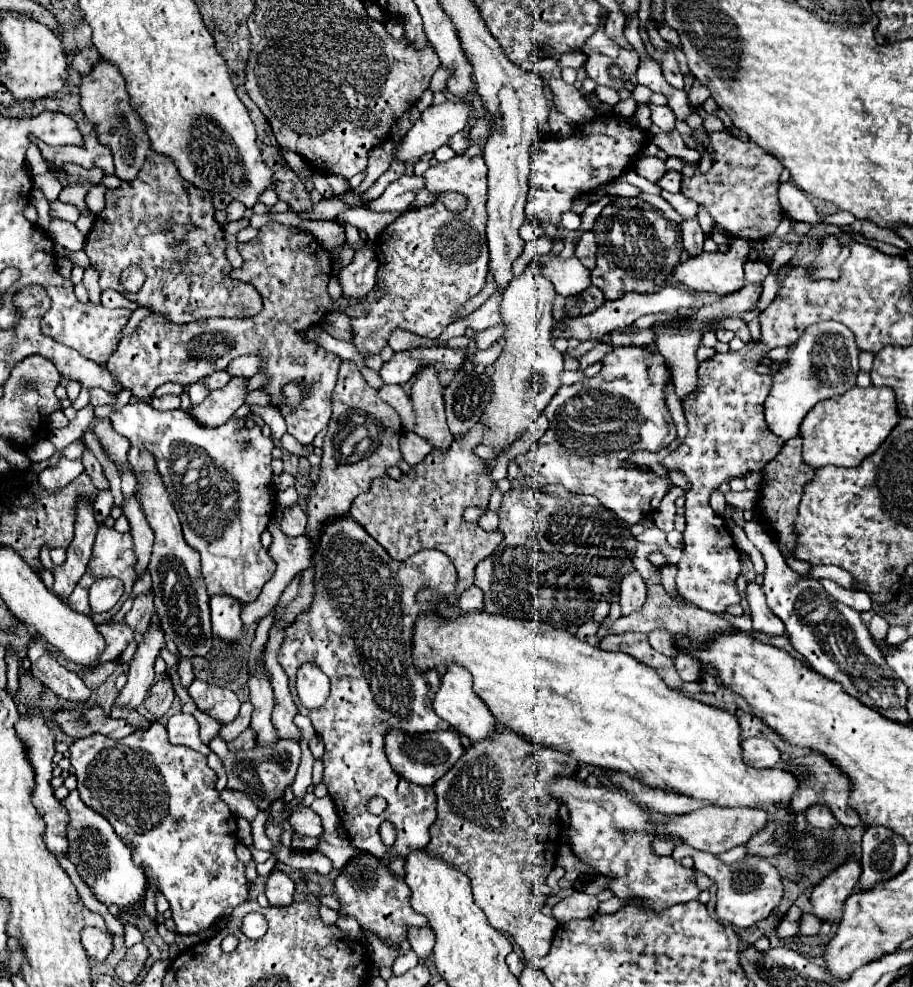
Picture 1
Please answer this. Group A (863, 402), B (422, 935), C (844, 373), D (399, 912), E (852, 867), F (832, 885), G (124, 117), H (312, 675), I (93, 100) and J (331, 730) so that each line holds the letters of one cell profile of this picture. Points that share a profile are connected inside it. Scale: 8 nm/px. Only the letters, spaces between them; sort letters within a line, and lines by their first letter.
A
B
C
D
E F
G I
H
J

